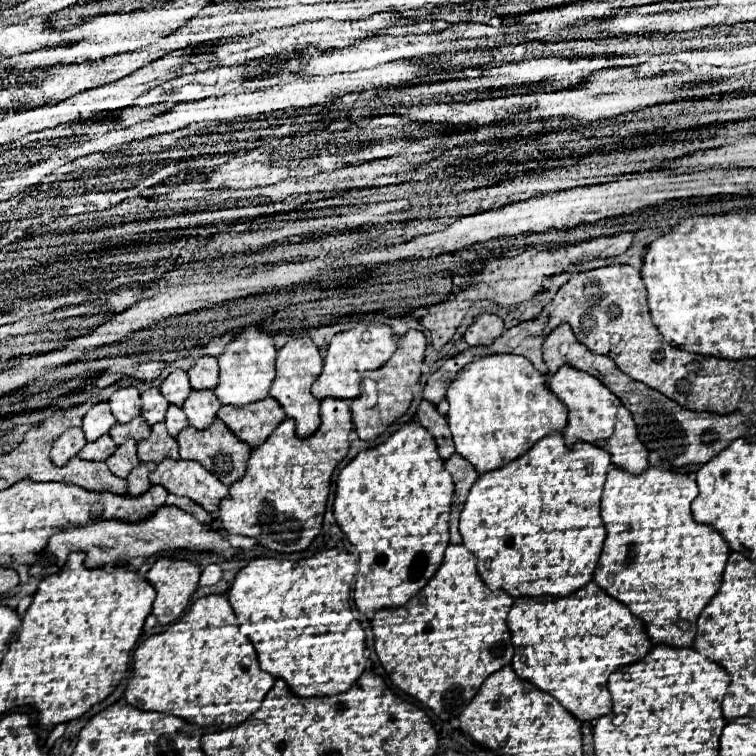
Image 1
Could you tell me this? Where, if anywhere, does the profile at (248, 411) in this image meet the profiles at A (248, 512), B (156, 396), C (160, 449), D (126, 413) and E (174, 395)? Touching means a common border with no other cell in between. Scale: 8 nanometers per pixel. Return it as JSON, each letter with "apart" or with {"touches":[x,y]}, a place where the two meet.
{"A":{"touches":[271,433]},"B":"apart","C":"apart","D":"apart","E":"apart"}

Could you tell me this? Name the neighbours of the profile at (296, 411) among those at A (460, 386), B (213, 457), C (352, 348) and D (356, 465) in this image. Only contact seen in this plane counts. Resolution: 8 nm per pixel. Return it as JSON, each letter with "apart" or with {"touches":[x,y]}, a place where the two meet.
{"A":"apart","B":"apart","C":{"touches":[317,377]},"D":"apart"}

